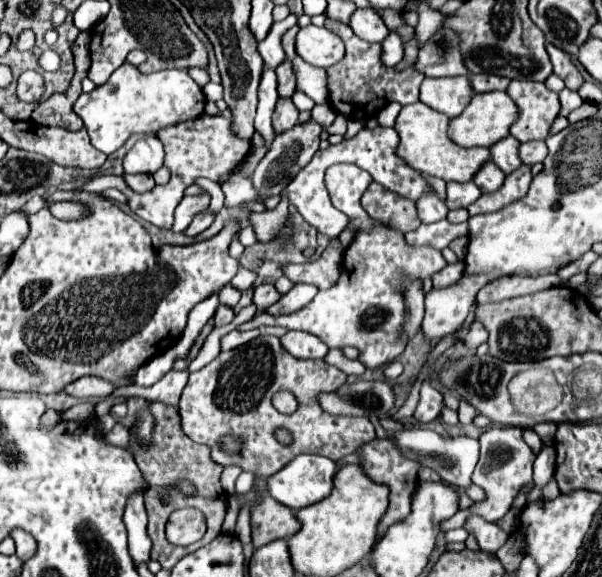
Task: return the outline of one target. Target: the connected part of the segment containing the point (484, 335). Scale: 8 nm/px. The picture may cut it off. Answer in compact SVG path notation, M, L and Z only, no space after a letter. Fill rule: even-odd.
M474 321L472 323L472 327L470 327L470 333L466 335L466 339L462 341L468 349L476 349L478 345L482 345L482 343L486 343L486 339L488 339L488 331L486 331L486 327L480 323L480 321Z

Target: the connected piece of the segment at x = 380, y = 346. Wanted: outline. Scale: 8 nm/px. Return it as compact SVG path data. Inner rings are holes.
M336 165L326 171L326 187L336 209L350 217L346 229L354 233L352 243L344 249L340 279L290 315L270 315L262 311L254 319L238 325L238 331L258 329L260 325L280 325L286 329L306 331L316 335L329 348L356 347L360 351L360 361L370 369L380 369L394 361L410 341L402 335L406 323L406 303L404 303L404 283L430 279L436 271L446 267L446 259L434 247L412 247L406 243L404 233L382 225L372 219L360 205L360 197L370 185L370 175L356 165Z

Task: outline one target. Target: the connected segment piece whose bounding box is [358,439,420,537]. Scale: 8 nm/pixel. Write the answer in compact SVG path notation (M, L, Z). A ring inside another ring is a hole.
M374 439L372 443L368 443L368 447L362 447L358 453L362 453L362 461L360 465L364 467L364 471L376 481L376 483L386 483L390 487L390 507L384 515L384 519L378 525L378 537L382 537L384 529L400 519L404 519L404 515L408 515L410 511L410 501L412 501L412 493L416 489L416 481L418 481L418 469L420 463L408 459L402 455L402 451L398 449L394 439Z

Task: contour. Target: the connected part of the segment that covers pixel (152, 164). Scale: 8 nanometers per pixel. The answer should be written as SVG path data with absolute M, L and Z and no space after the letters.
M148 135L126 153L124 157L124 171L126 173L156 173L160 169L160 163L164 161L164 147L160 139L154 135Z

